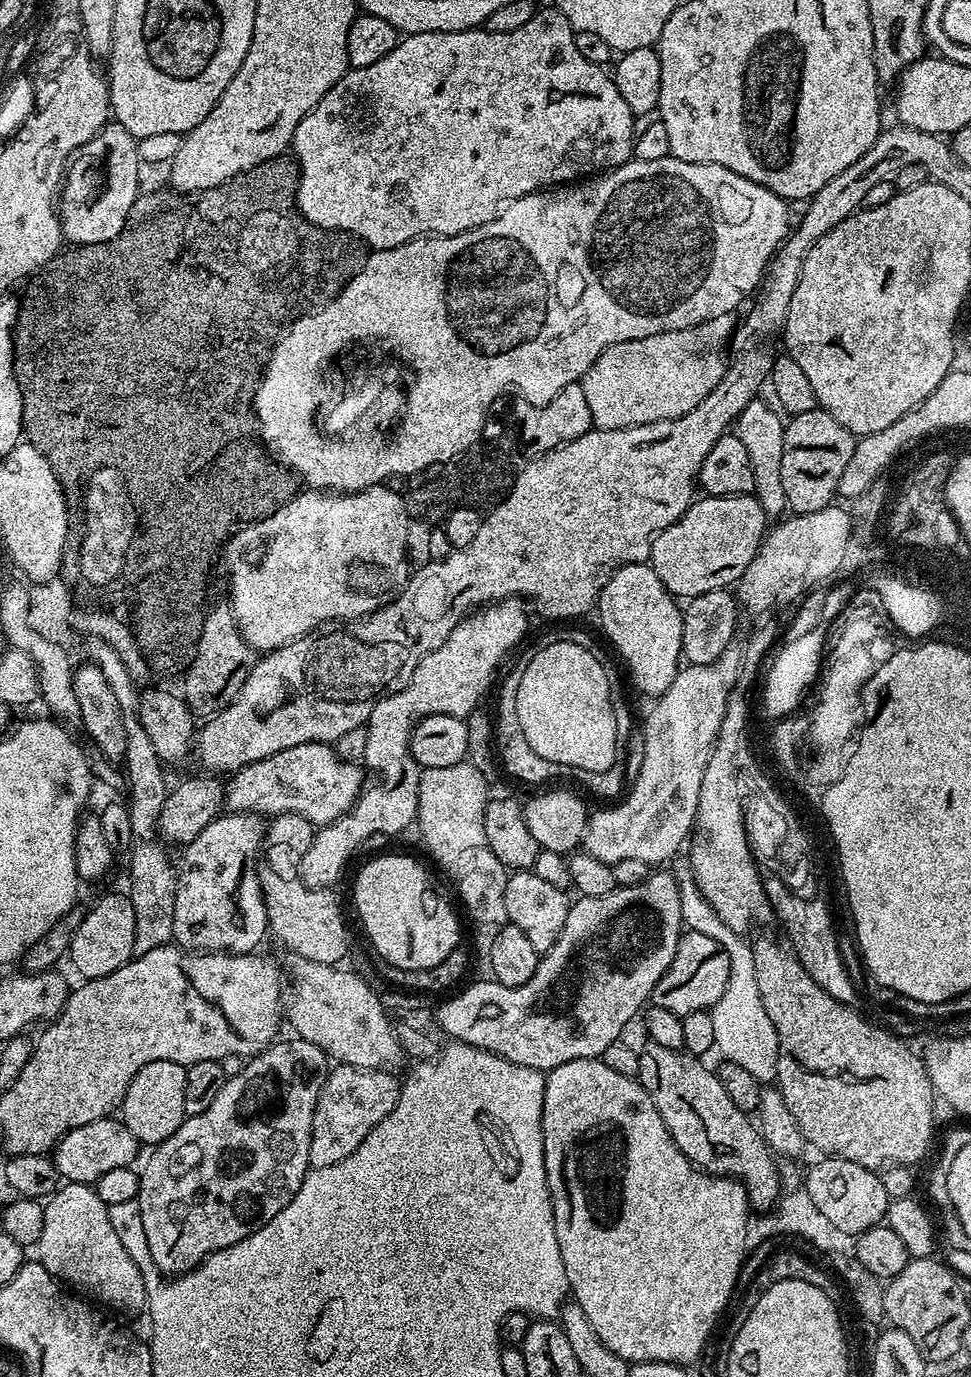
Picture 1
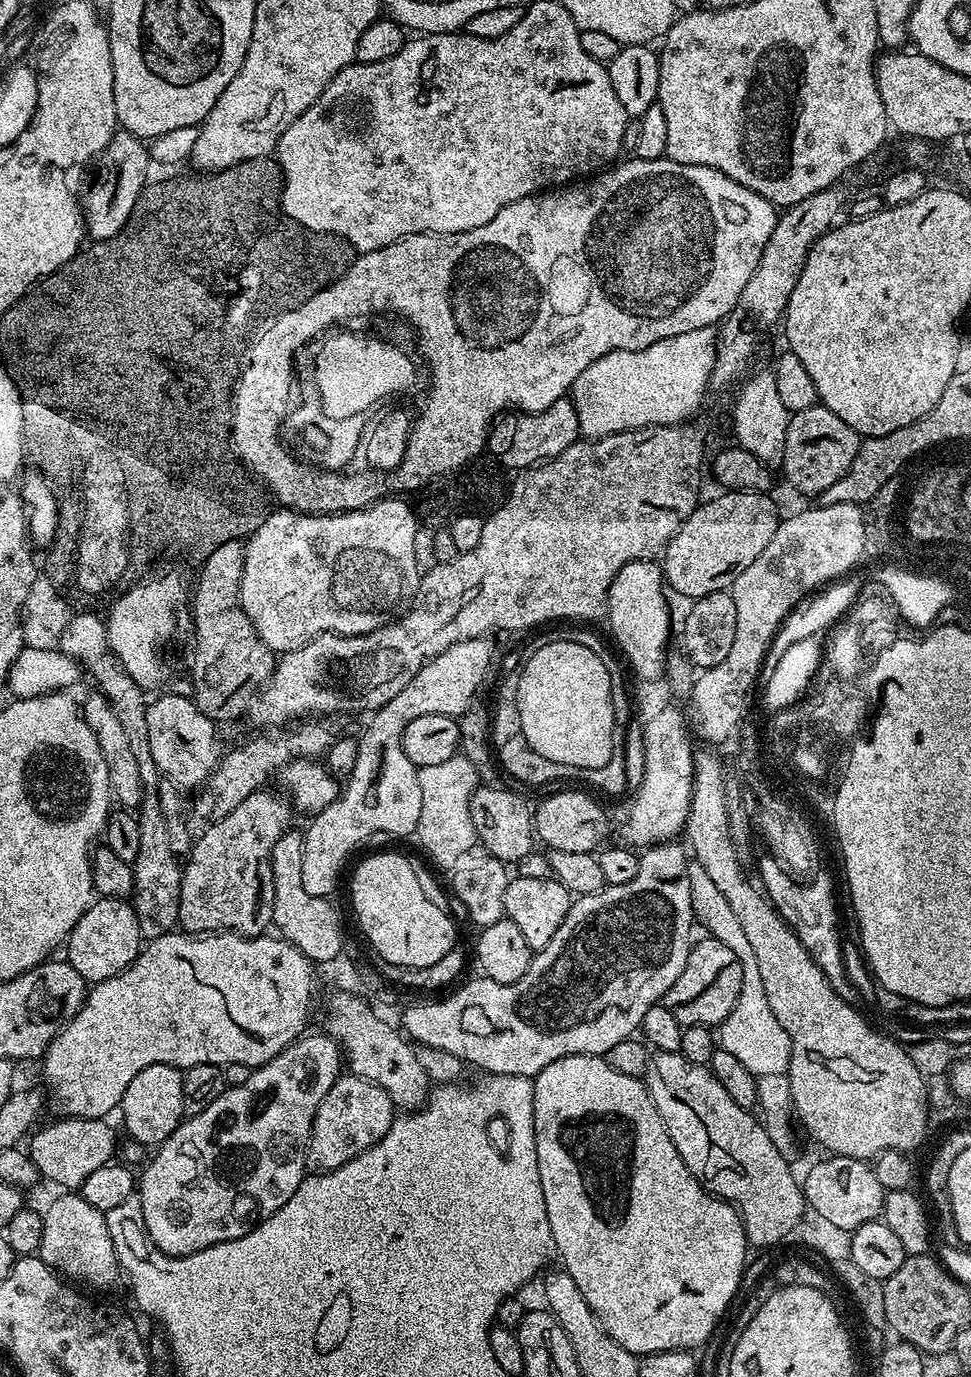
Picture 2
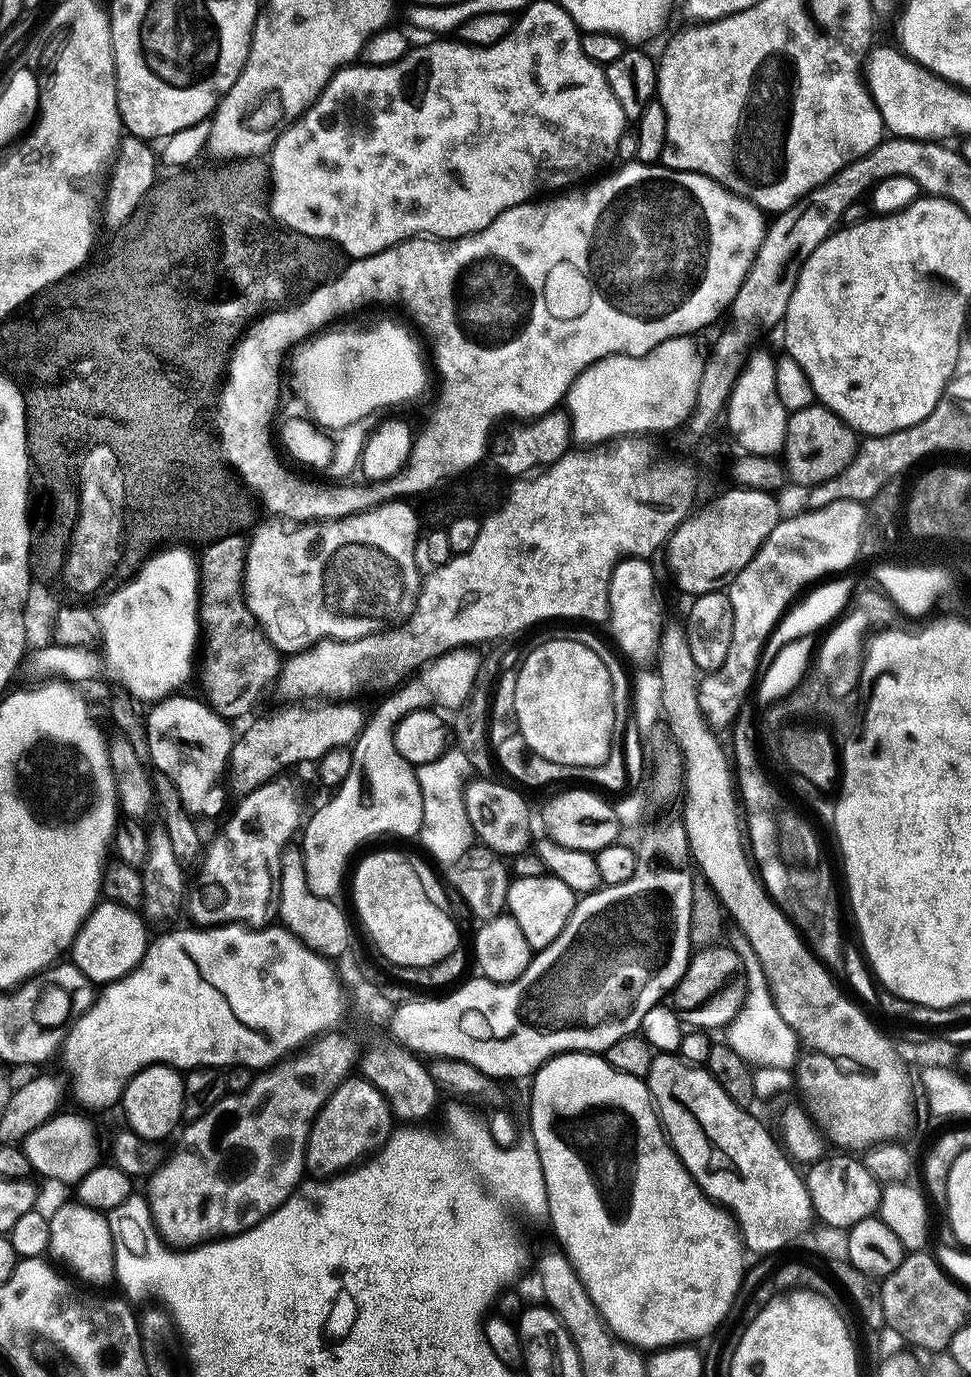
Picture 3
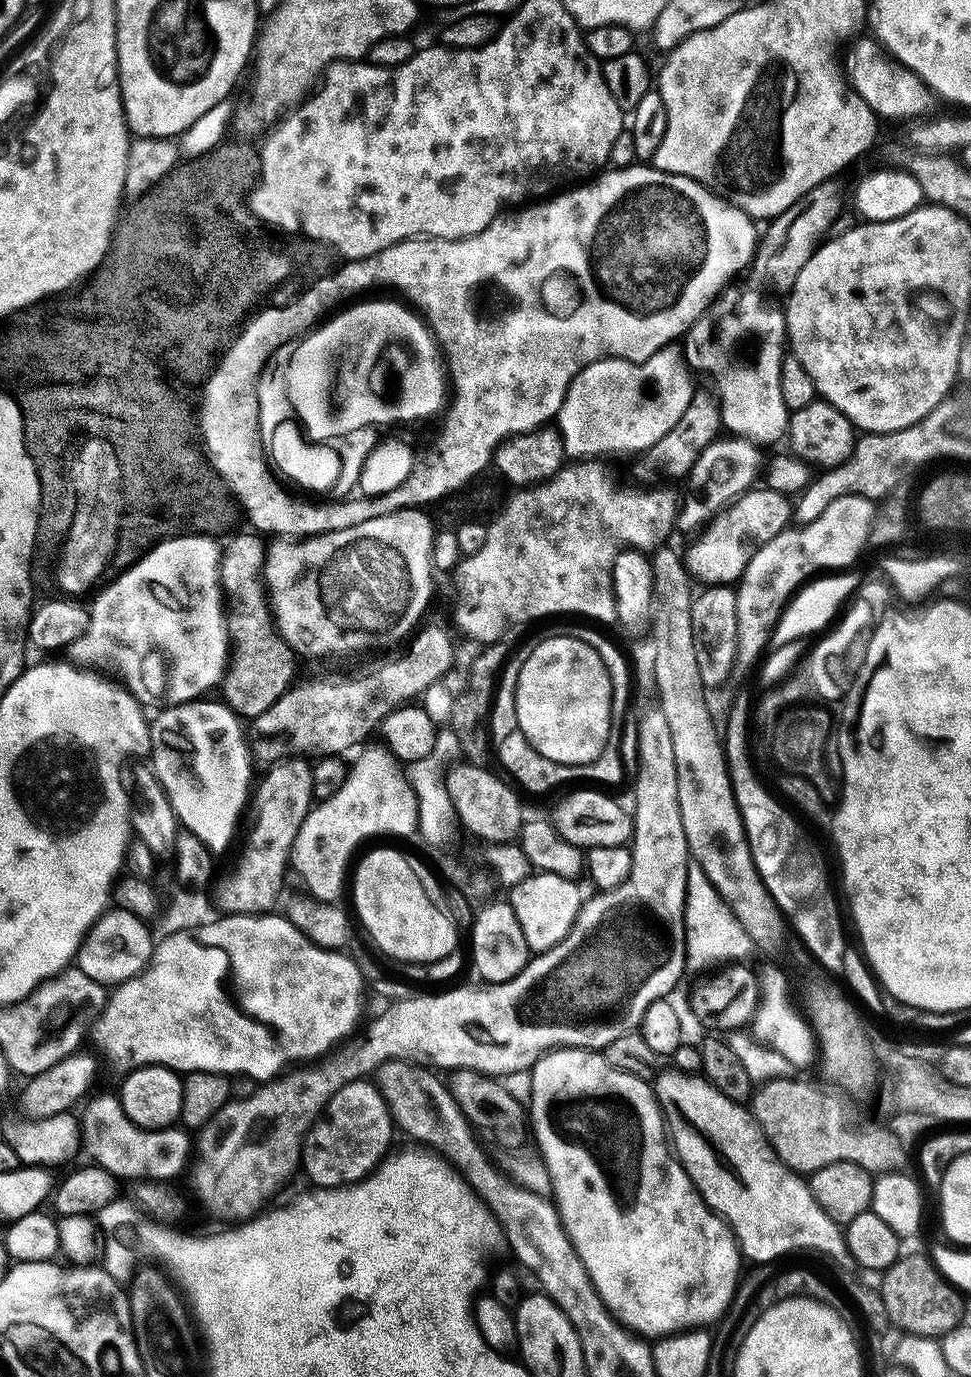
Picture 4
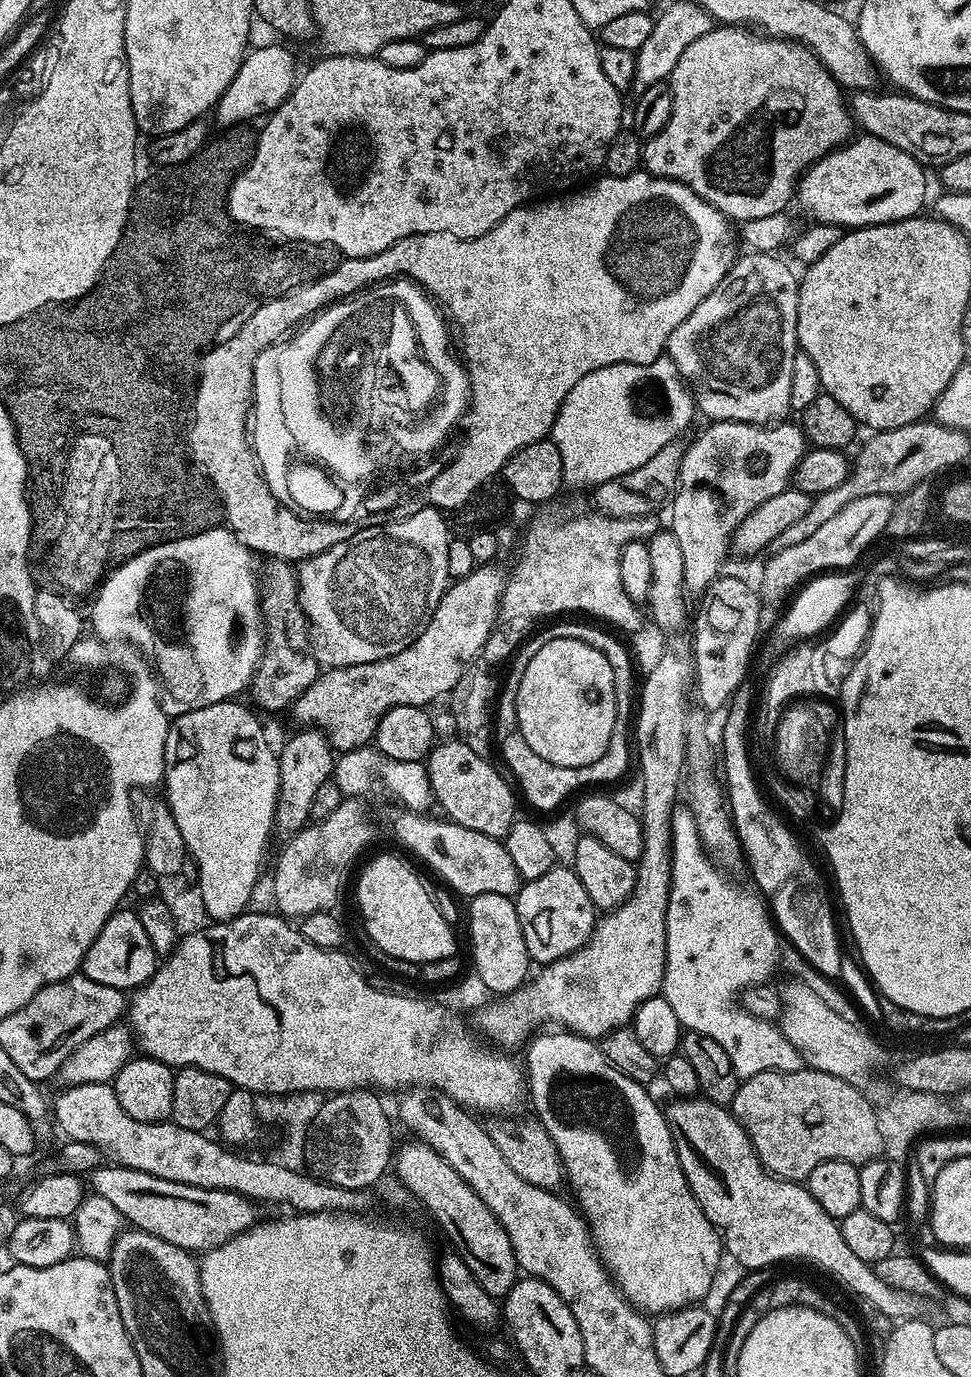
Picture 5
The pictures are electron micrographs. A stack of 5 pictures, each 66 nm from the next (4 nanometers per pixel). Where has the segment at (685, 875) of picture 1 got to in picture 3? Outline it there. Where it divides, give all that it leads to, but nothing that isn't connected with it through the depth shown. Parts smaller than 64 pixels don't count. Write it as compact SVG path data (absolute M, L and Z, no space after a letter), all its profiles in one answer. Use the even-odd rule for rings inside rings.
M740 942L737 944L738 944L736 948L737 953L735 952L735 955L738 957L738 960L739 960L738 955L740 955L740 960L742 963L744 963L744 976L746 979L748 979L748 992L746 988L746 995L743 997L742 1003L740 1005L740 1009L738 1010L738 1014L726 1026L726 1032L728 1032L728 1036L726 1036L726 1043L728 1043L728 1045L732 1047L733 1050L739 1054L739 1056L743 1057L744 1060L751 1062L753 1065L756 1065L756 1066L766 1065L766 1066L774 1066L774 1067L782 1067L782 1068L791 1069L793 1065L797 1063L798 1057L801 1055L801 1052L802 1052L801 1041L798 1039L797 1032L795 1032L794 1029L791 1028L791 1026L787 1024L787 1022L782 1018L782 1014L778 1012L776 999L772 997L772 990L768 983L768 979L766 978L766 974L762 970L762 966L758 962L758 958L754 954L754 950L750 950L750 946L746 943Z

